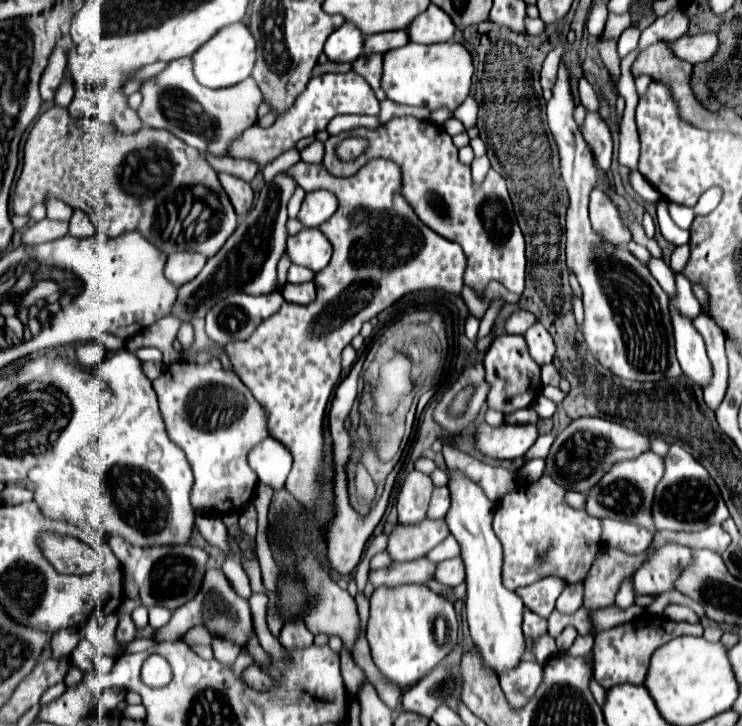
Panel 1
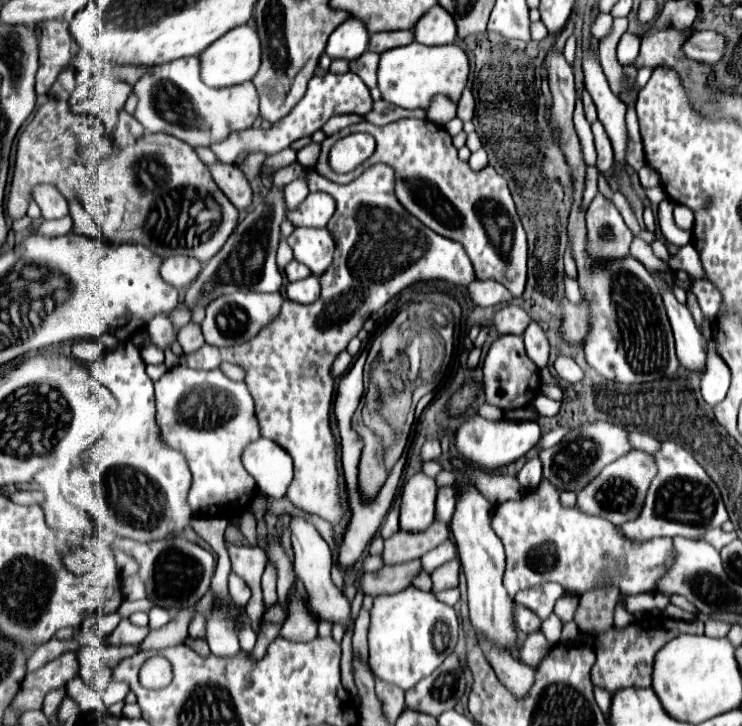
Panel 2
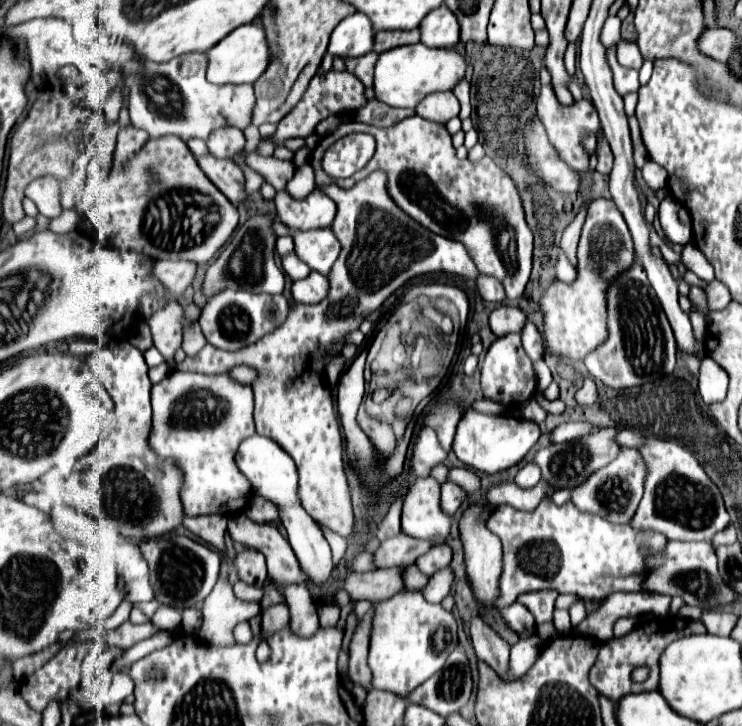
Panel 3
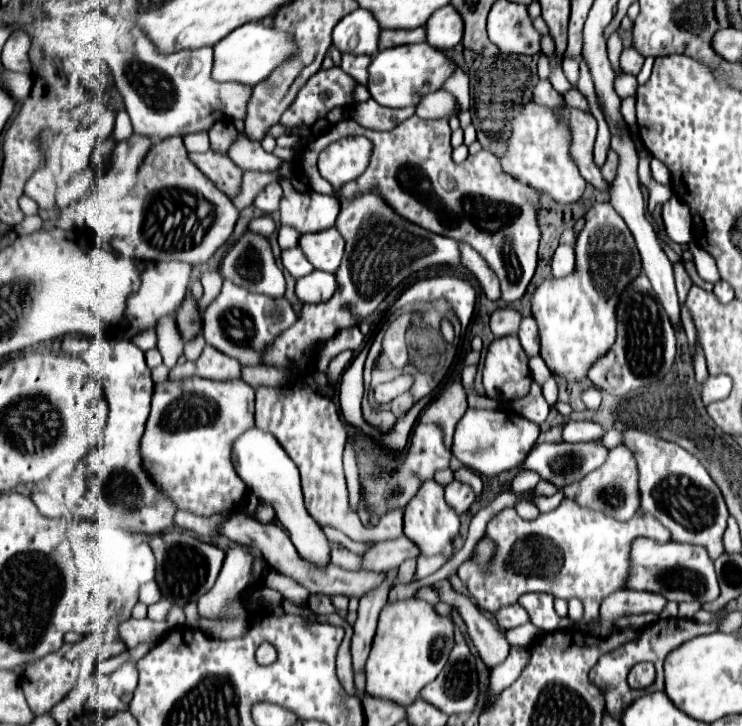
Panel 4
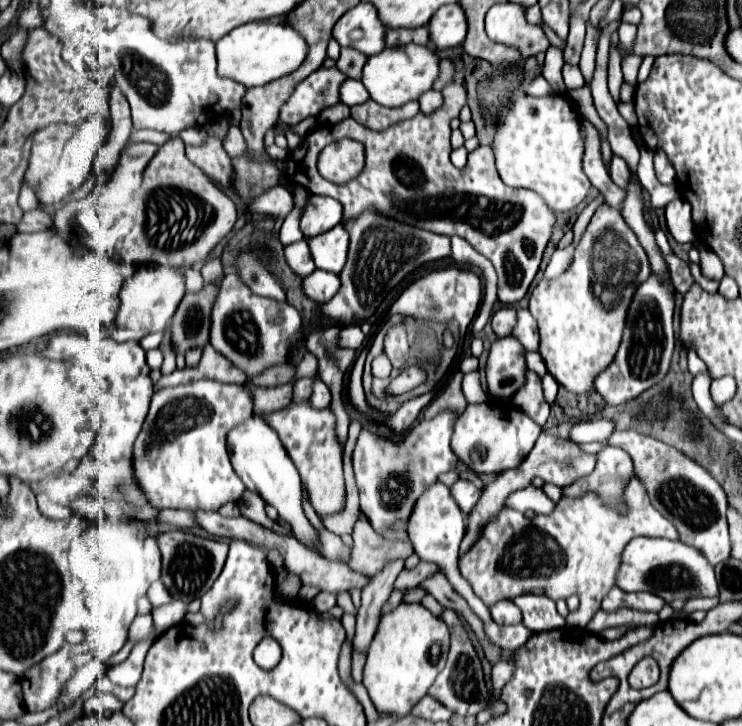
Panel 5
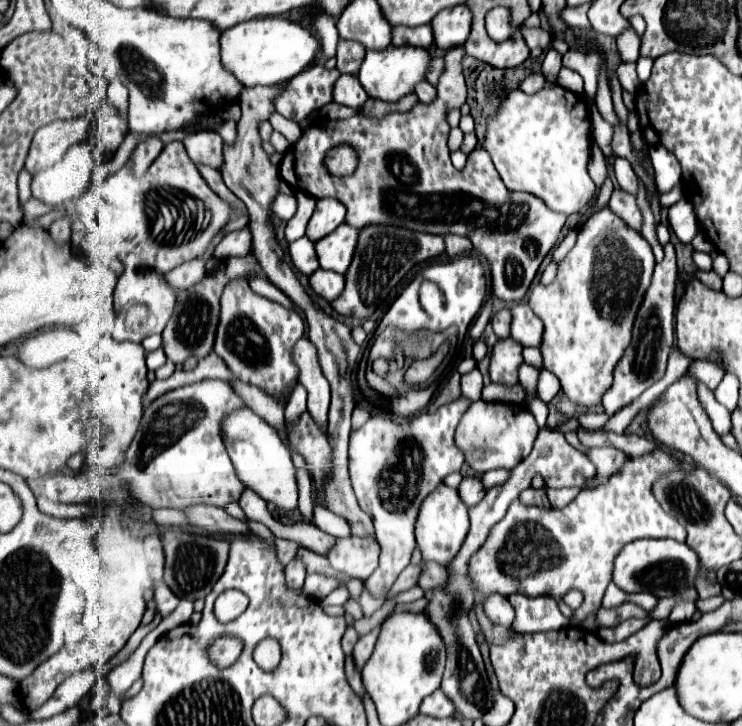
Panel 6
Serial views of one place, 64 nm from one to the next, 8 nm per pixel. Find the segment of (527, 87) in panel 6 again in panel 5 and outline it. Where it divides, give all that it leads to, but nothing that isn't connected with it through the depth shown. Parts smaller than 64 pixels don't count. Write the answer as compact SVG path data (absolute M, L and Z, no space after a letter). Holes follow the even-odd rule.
M538 74L538 76L530 82L530 86L528 86L526 92L528 92L530 96L546 96L546 94L552 92L552 88L550 88L550 84L544 80L544 76Z

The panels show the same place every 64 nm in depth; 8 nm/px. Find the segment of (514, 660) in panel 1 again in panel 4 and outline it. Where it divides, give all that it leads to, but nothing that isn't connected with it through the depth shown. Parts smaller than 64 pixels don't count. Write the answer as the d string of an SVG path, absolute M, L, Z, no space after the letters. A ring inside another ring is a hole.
M482 538L482 540L480 540L478 544L476 544L474 552L476 552L476 556L478 556L478 562L480 562L480 566L482 566L482 568L486 568L488 560L492 558L492 552L494 552L494 546L492 546L492 542L490 542L490 540Z

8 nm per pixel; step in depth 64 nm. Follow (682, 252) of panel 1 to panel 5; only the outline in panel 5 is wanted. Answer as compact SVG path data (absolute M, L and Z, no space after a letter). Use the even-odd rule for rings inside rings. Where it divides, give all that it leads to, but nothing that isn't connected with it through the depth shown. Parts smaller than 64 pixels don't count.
M700 248L700 254L702 254L702 264L700 264L702 274L712 280L720 280L724 276L722 260L710 248Z

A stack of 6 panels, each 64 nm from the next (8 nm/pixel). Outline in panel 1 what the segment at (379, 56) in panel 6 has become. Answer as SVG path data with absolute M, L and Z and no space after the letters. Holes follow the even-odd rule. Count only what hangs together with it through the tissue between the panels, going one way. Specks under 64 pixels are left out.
M410 42L404 48L396 48L384 54L382 70L382 90L392 102L406 106L424 106L428 110L448 106L456 110L470 90L470 80L474 74L470 52L458 42L444 44L416 44Z

